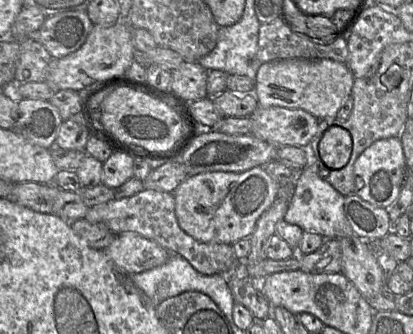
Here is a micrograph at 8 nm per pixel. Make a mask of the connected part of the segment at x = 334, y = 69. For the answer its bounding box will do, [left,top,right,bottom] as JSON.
[255,59,355,118]

